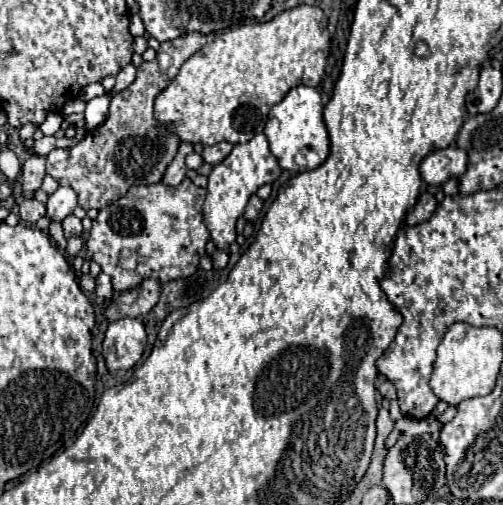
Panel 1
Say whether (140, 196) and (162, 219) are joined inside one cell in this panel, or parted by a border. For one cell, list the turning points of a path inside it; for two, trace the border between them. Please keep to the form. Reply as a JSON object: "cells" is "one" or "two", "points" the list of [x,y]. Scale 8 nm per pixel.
{"cells":"one","points":[[150,211]]}

